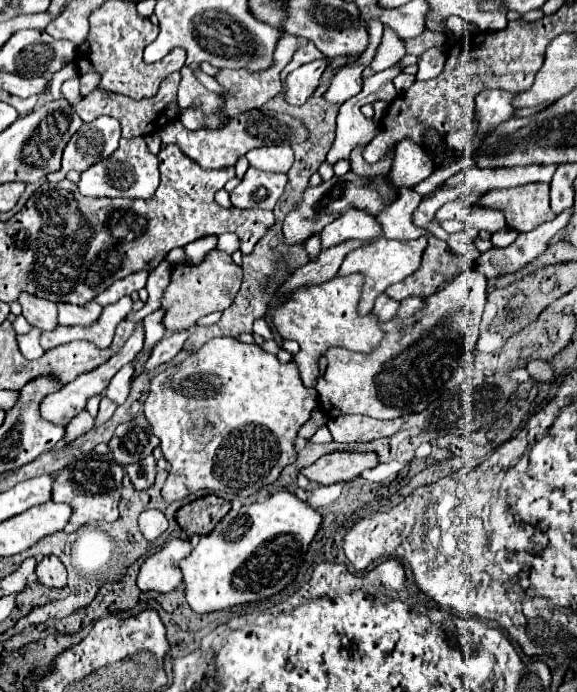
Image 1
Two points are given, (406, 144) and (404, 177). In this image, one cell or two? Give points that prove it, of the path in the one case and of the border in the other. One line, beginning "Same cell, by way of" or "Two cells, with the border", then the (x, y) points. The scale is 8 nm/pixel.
Same cell, by way of (408, 178)

